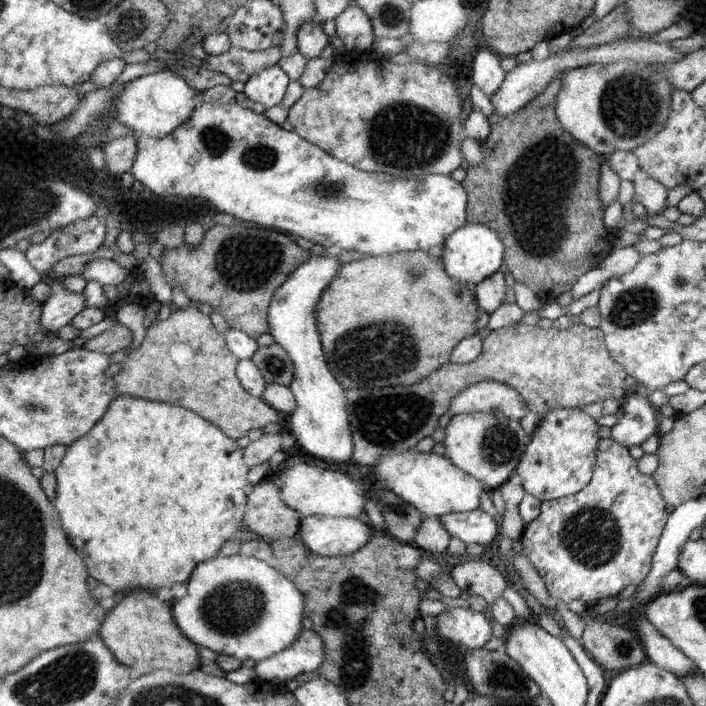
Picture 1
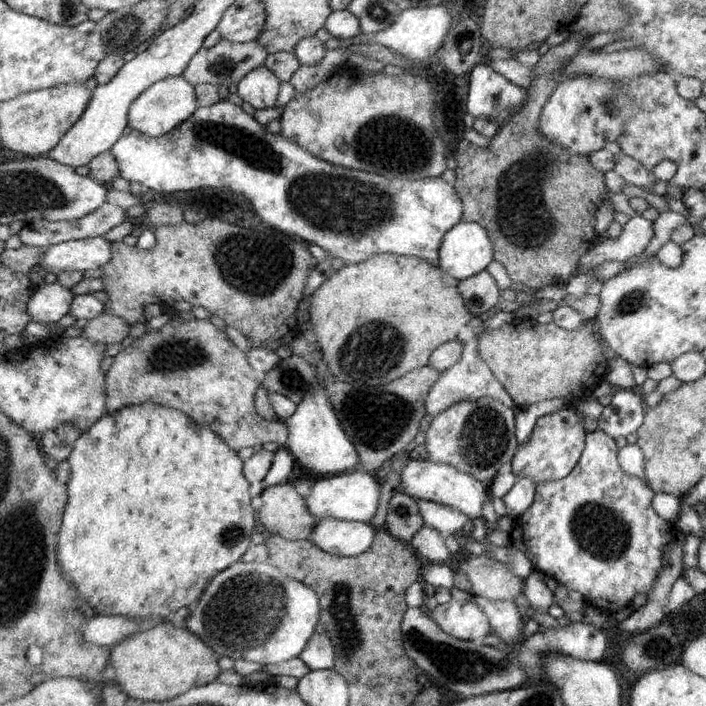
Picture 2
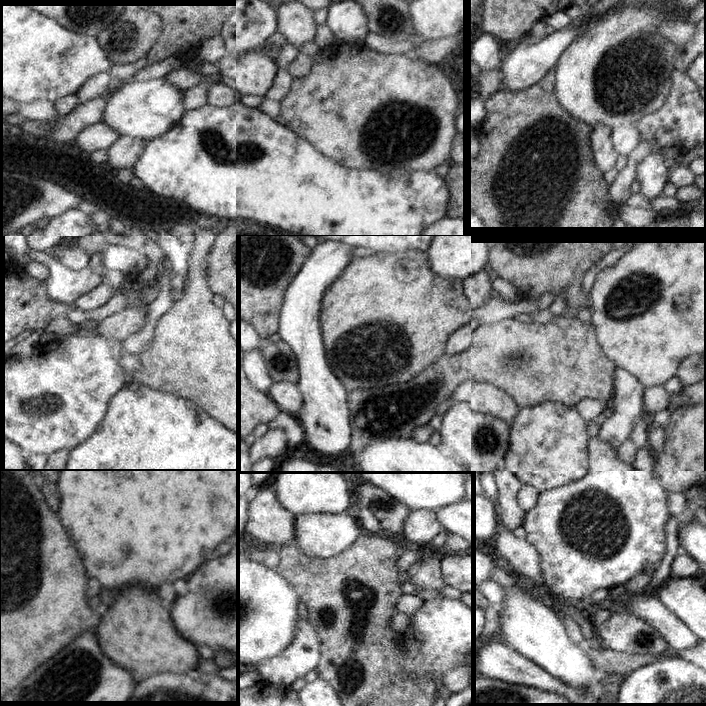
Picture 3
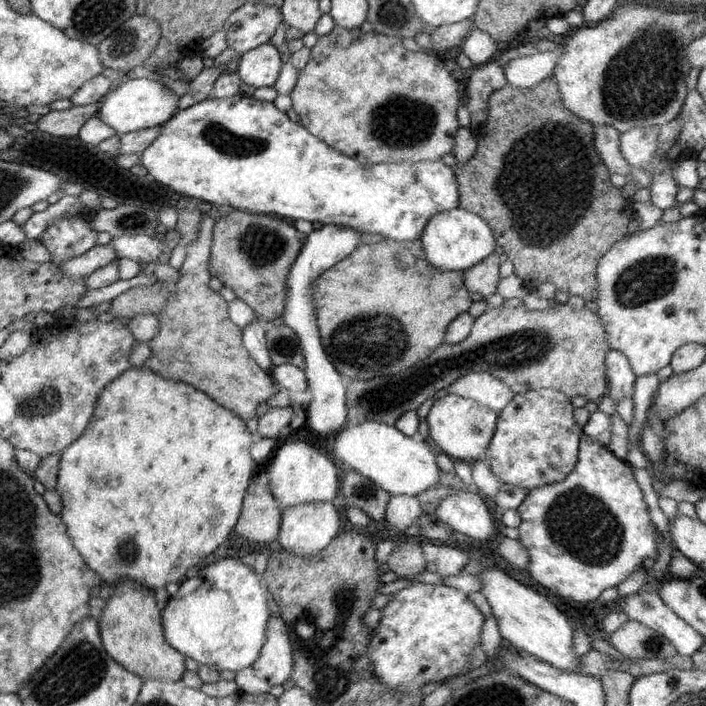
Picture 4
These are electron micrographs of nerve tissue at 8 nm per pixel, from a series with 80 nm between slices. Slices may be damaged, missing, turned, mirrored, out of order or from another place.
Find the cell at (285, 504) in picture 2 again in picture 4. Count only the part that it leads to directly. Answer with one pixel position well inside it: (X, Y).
(260, 518)

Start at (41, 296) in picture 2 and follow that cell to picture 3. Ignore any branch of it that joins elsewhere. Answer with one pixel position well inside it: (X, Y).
(67, 287)

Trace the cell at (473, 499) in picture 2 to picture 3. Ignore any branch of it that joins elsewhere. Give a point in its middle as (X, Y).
(425, 479)

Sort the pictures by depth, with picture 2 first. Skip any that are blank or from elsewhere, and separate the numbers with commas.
2, 1, 3, 4

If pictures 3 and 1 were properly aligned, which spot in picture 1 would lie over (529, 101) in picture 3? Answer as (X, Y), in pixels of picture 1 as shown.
(533, 115)

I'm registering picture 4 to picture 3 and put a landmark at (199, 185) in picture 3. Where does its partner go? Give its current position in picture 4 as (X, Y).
(201, 174)

